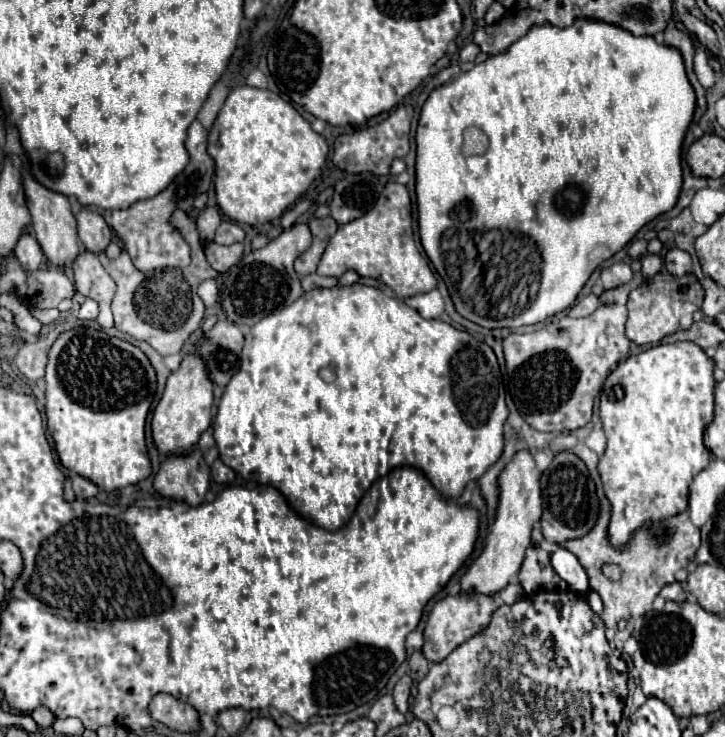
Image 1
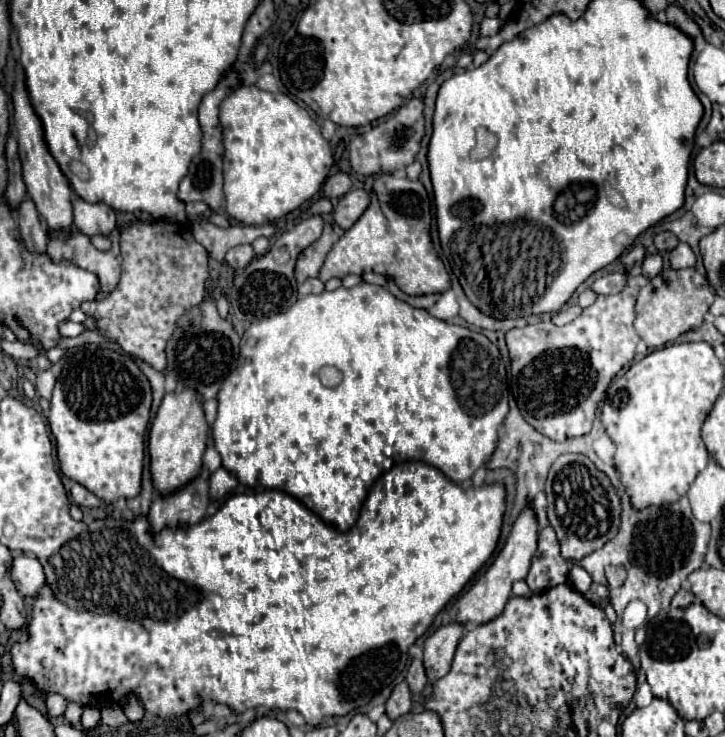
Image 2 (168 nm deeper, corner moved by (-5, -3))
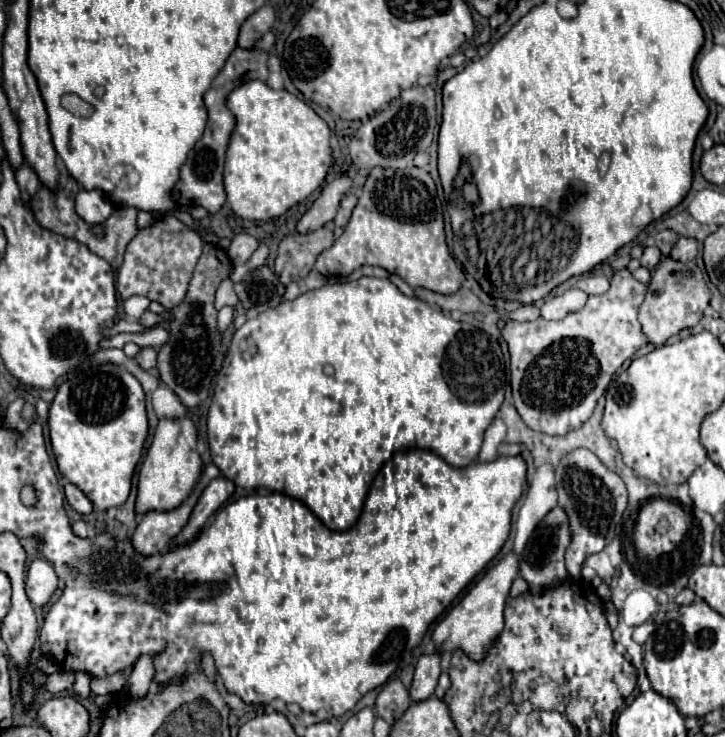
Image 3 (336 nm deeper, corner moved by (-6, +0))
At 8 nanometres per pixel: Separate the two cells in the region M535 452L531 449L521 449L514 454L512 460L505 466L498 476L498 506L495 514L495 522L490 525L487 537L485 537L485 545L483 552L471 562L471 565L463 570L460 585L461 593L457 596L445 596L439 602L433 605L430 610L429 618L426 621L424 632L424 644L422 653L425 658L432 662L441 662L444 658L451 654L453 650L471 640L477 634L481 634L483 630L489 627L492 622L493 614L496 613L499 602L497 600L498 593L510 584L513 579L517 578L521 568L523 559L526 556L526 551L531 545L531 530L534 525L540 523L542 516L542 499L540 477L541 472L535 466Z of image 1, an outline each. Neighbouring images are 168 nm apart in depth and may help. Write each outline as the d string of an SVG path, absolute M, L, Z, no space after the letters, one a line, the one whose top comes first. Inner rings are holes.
M521 449L498 476L498 506L495 522L490 525L483 552L463 570L461 592L480 591L481 594L497 596L498 593L517 578L526 551L531 545L531 530L540 523L542 516L541 472L535 466L535 452Z
M480 591L461 592L457 596L445 596L433 605L426 621L422 653L432 662L441 662L453 650L471 640L489 627L499 602L497 596L481 594Z

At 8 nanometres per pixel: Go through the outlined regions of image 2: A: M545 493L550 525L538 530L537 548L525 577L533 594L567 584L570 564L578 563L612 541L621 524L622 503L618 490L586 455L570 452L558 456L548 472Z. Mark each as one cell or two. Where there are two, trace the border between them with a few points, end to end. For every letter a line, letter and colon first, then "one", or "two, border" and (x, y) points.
A: two, border (551, 525), (560, 545), (560, 555), (570, 563)

